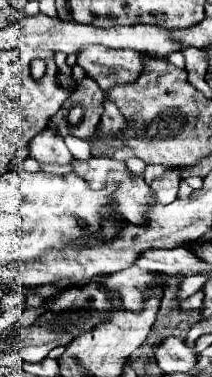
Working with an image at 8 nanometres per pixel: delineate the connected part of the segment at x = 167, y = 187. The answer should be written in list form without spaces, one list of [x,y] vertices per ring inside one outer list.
[[[175,167],[167,169],[159,179],[153,181],[153,193],[155,193],[155,203],[165,205],[177,199],[177,185],[179,185],[179,173]]]

